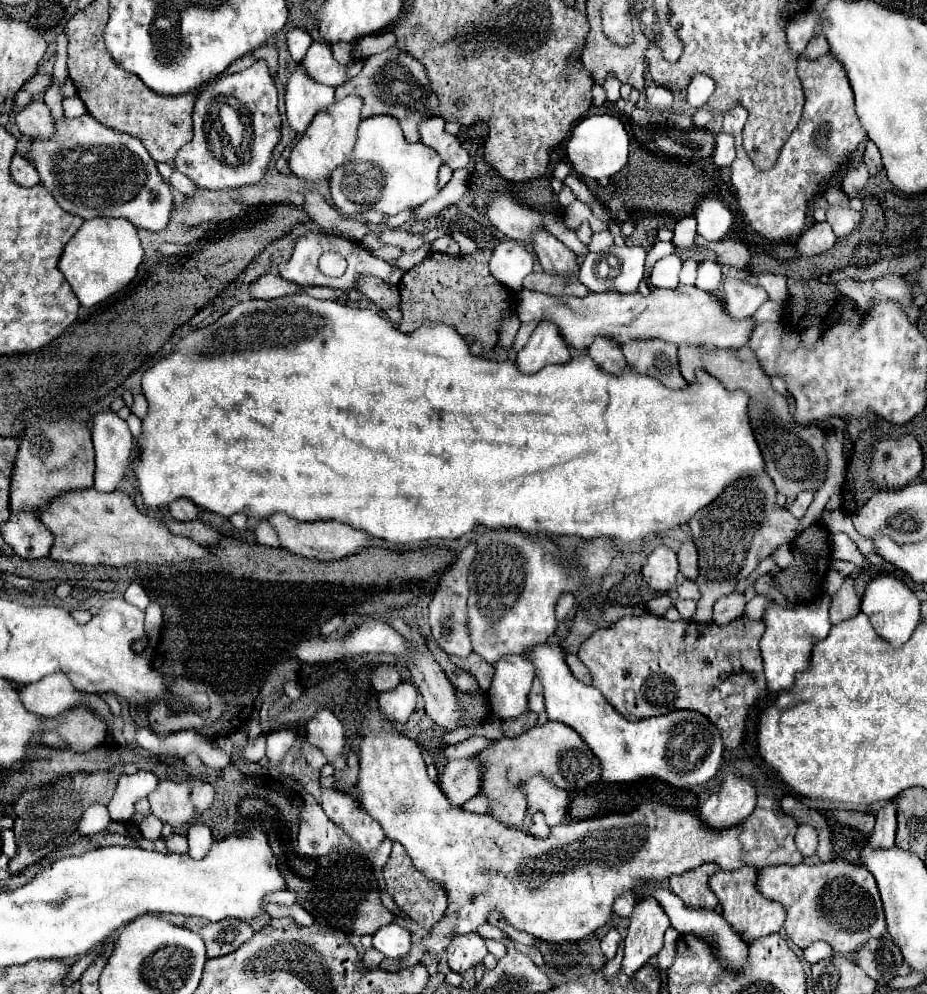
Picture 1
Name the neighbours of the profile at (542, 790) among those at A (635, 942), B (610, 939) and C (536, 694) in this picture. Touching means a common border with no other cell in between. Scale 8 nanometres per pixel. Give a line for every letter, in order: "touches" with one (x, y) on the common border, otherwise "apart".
A: apart
B: apart
C: apart

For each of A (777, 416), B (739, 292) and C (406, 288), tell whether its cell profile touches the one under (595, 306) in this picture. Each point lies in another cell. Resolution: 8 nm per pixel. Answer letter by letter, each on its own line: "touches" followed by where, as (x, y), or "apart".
A: touches (712, 346)
B: touches (734, 317)
C: touches (514, 302)

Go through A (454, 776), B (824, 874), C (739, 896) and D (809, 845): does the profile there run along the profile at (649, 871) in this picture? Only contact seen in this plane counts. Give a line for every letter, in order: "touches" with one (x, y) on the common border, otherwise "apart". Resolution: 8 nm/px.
A: touches (446, 797)
B: touches (781, 863)
C: touches (739, 868)
D: touches (795, 844)

